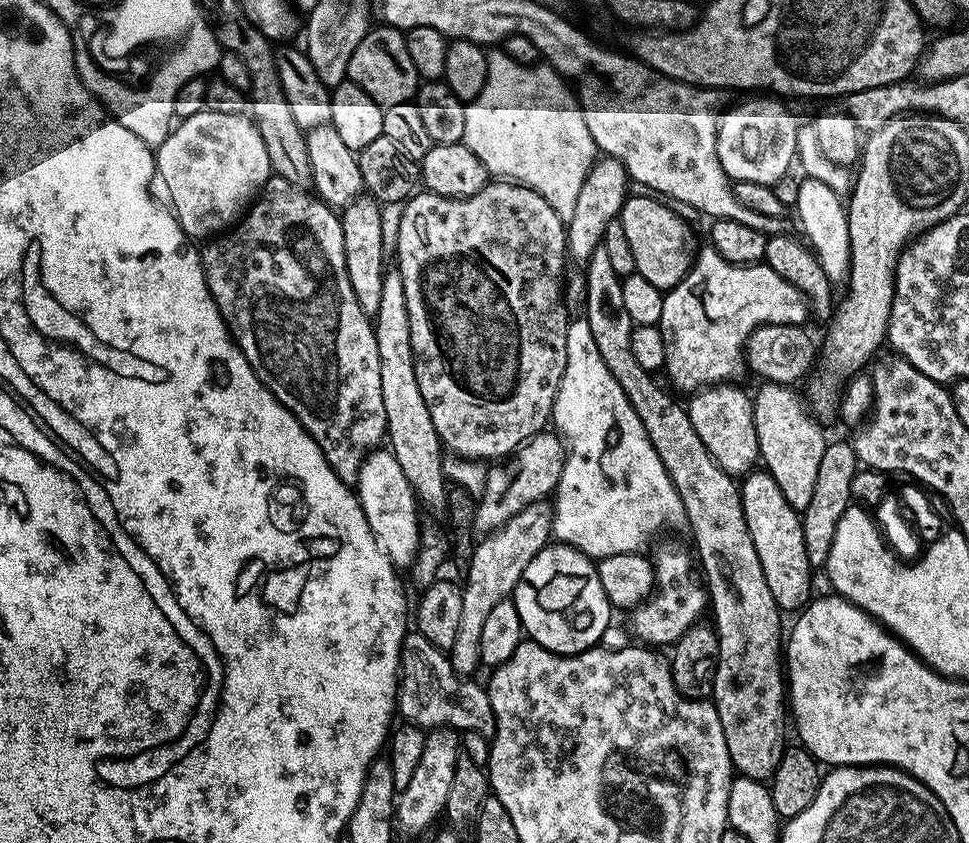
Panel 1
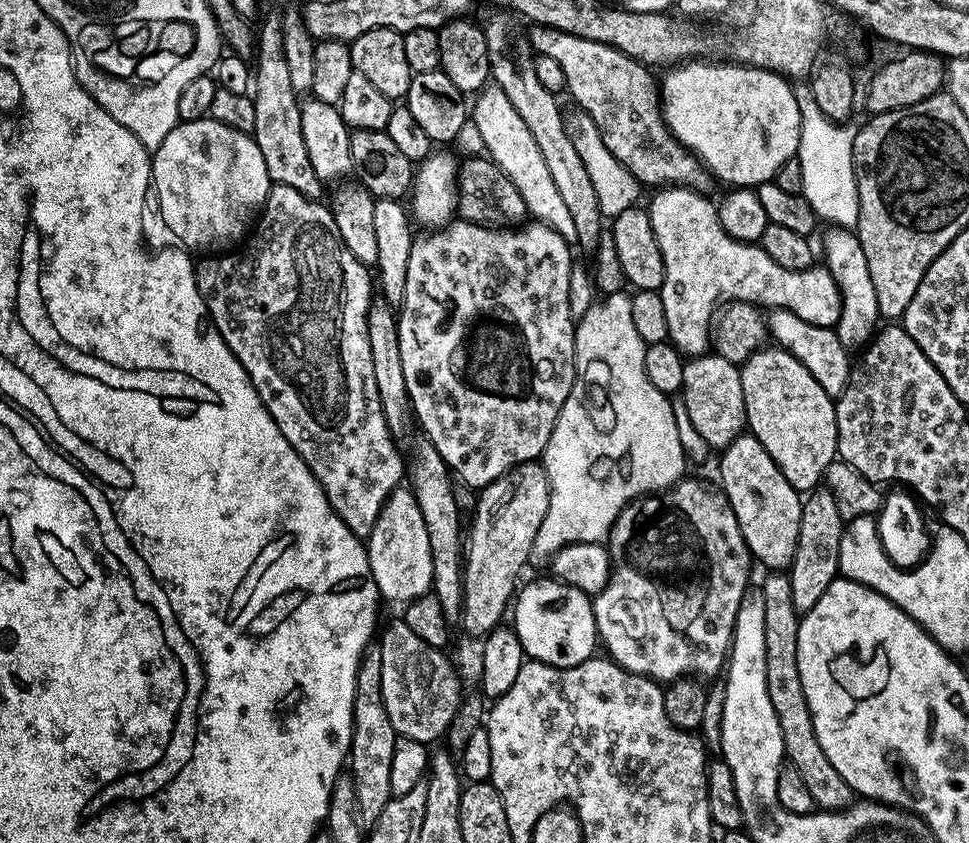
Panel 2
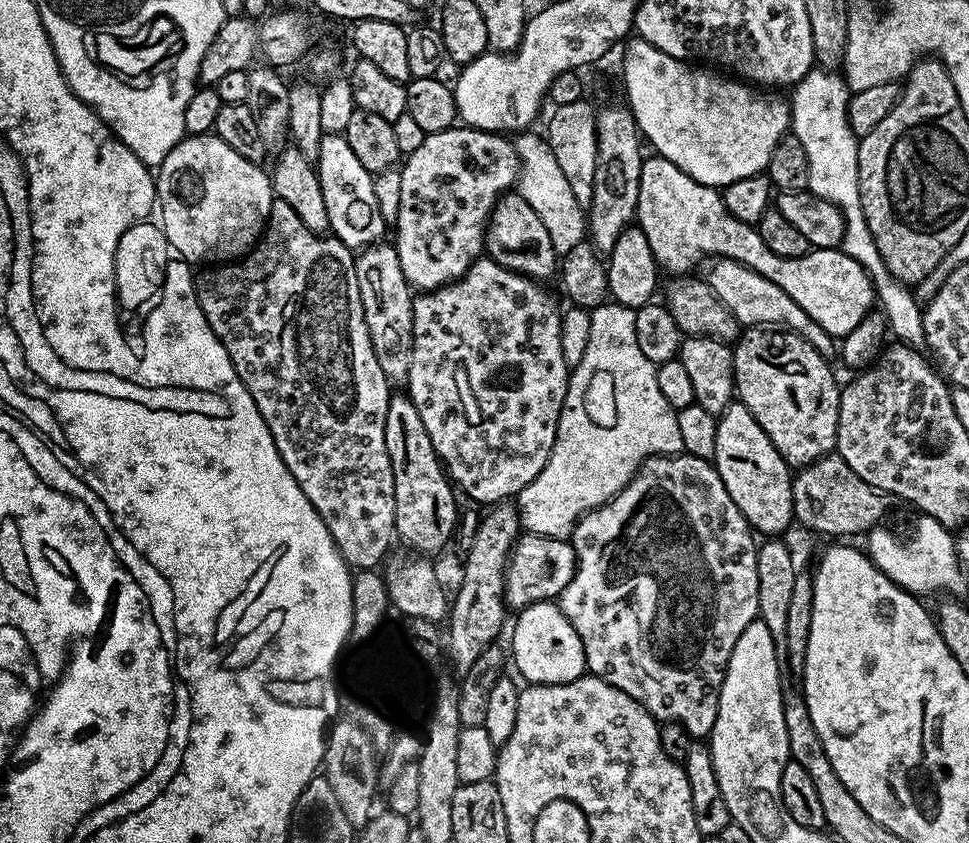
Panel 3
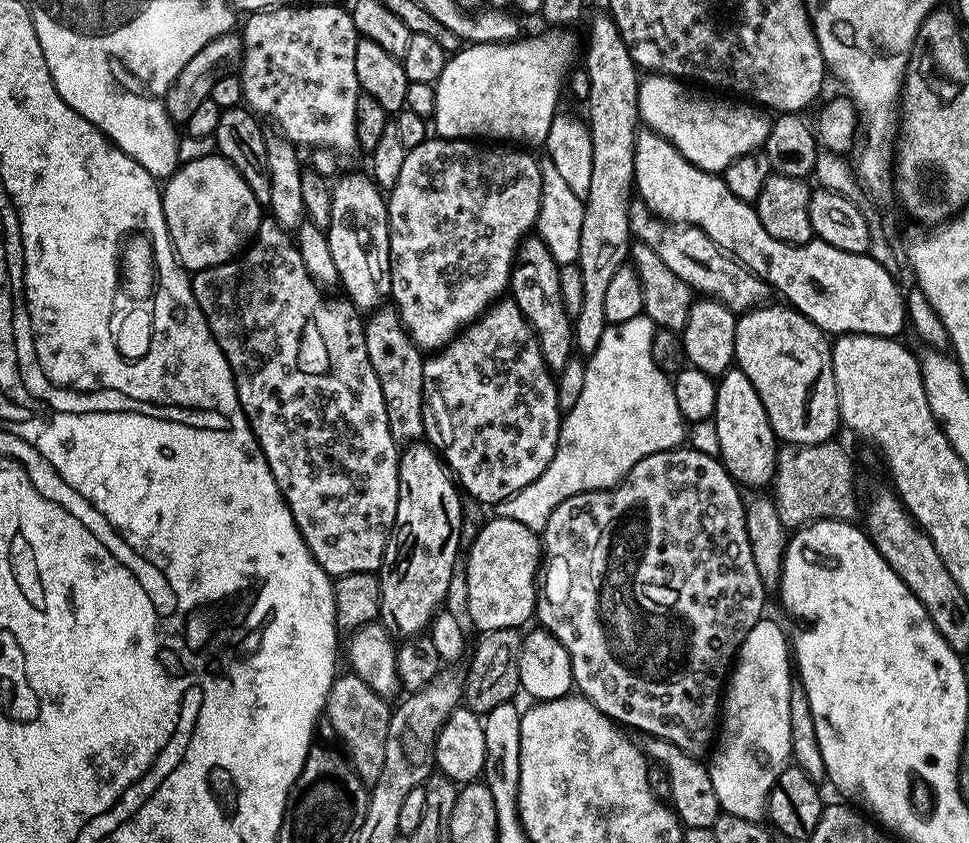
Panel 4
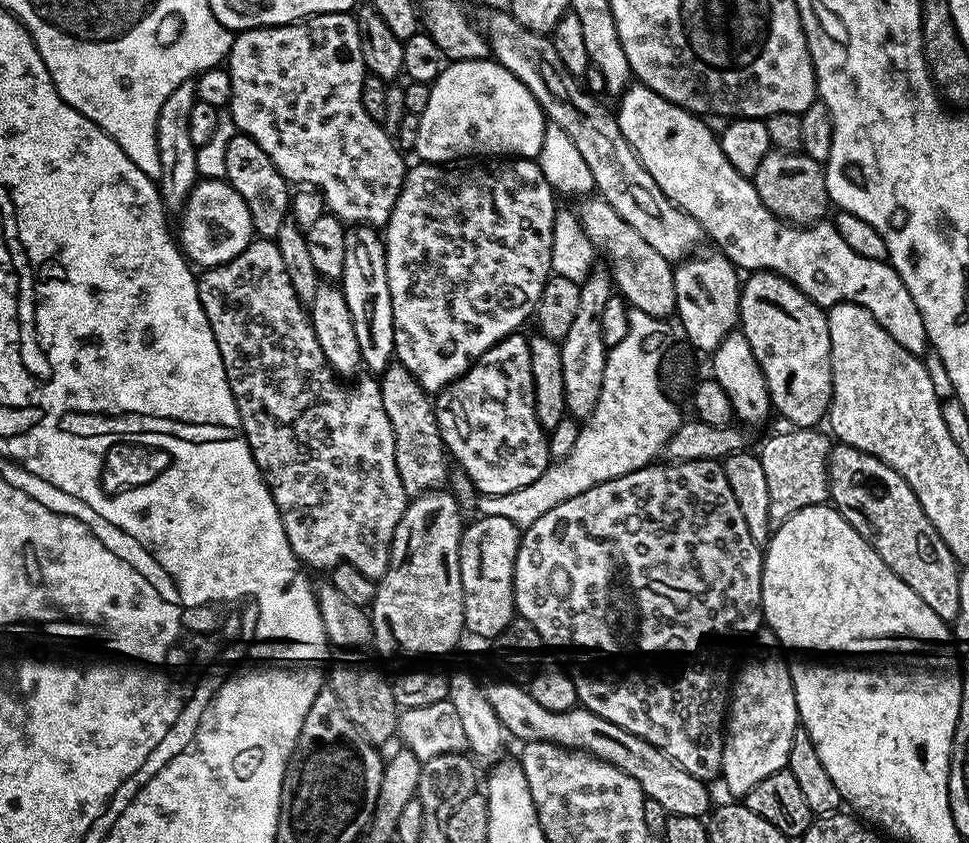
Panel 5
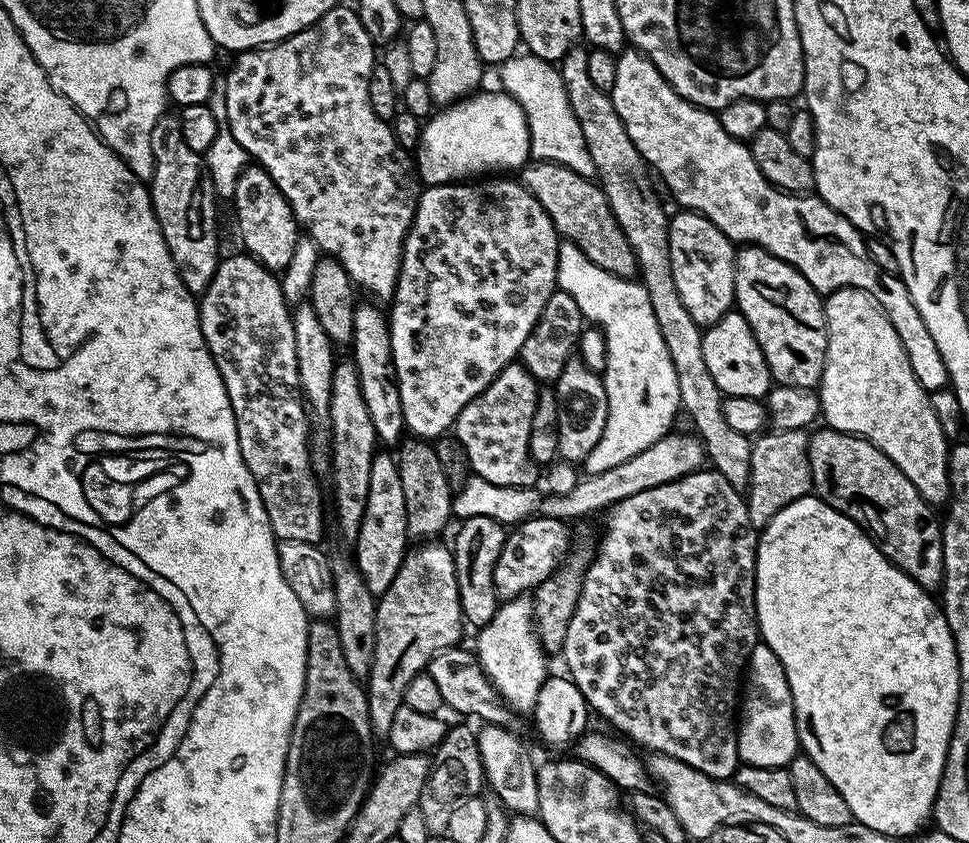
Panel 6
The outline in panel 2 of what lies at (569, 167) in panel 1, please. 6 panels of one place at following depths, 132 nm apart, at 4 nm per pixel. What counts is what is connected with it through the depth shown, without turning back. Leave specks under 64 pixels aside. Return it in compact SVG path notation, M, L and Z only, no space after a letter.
M488 86L475 97L475 100L470 120L473 125L476 123L476 132L484 143L483 151L507 174L510 182L518 186L518 194L522 194L529 213L539 223L558 230L558 234L562 234L564 240L575 241L574 222L558 194L558 186L554 186L550 178L550 170L546 170L546 161L538 151L538 142L534 142L534 134L526 130L526 122L522 122L518 110L510 106L510 98L506 98L501 88Z

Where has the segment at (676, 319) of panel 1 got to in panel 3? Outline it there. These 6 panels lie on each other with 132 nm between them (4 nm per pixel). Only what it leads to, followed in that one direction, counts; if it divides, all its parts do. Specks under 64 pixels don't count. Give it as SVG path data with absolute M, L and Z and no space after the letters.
M655 154L649 155L642 166L642 174L638 182L638 206L636 207L635 223L646 234L650 241L650 250L654 250L654 258L661 269L668 274L688 274L692 267L700 260L700 255L707 258L723 258L737 260L750 270L762 274L762 278L770 278L770 282L782 286L822 330L829 332L834 338L842 338L862 322L868 313L873 311L876 291L872 289L870 278L854 258L850 258L840 248L812 248L802 258L782 258L762 242L759 231L753 225L742 222L726 210L723 195L717 189L708 188L705 184L699 184L690 174L678 170L674 162L663 160Z

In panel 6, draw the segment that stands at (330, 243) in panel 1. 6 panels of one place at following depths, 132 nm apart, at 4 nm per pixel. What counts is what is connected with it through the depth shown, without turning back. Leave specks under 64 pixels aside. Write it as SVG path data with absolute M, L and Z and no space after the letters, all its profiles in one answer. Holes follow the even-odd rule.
M247 254L240 256L225 255L220 263L216 265L216 273L206 286L206 290L199 297L198 307L200 309L200 325L202 334L206 338L206 346L222 374L222 382L228 391L230 406L234 410L236 429L238 430L238 450L242 450L244 465L250 470L252 477L256 479L258 494L264 503L266 514L270 518L272 532L277 541L293 540L319 545L320 535L324 532L324 496L320 493L320 484L316 481L316 472L312 469L312 452L308 449L308 424L310 425L310 413L304 403L304 394L300 391L300 379L298 378L298 354L294 350L294 326L292 325L292 312L289 302L283 297L281 281L277 273L272 272L266 266L259 264L254 257ZM377 451L370 466L370 494L358 541L358 567L368 589L378 596L388 589L390 582L394 582L394 574L398 574L404 561L404 553L410 544L406 530L406 498L402 498L400 465L384 452L387 451Z

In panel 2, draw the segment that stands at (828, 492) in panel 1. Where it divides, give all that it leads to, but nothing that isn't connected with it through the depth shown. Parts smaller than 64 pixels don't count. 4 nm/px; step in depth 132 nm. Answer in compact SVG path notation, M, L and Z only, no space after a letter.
M828 487L813 488L807 493L806 499L800 505L798 546L792 563L786 569L786 574L790 578L790 590L794 594L796 612L806 614L814 610L815 604L822 599L822 594L826 594L826 589L837 583L845 527L844 515L838 510L838 502L834 502L834 494Z

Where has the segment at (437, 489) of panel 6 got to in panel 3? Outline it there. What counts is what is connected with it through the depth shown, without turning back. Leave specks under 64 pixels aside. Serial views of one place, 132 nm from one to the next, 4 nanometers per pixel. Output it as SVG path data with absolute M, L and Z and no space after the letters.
M377 242L361 251L355 257L356 277L358 278L358 294L362 298L362 310L366 318L366 330L370 334L370 342L374 346L374 358L378 358L378 366L382 366L382 374L393 385L403 385L408 379L410 370L410 354L412 353L412 301L414 289L408 283L406 274L402 274L402 262L398 262L398 254L391 243Z

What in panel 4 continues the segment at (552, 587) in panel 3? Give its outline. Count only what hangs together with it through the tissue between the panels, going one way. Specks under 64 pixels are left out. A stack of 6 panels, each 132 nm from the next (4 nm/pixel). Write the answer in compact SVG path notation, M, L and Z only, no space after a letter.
M493 515L492 520L488 520L480 528L480 533L472 540L472 545L467 545L466 556L468 552L468 565L464 568L464 588L468 591L468 616L472 619L472 624L477 628L477 633L483 634L490 630L506 630L507 628L523 629L524 623L529 619L533 619L536 611L536 598L538 595L538 577L542 572L542 540L537 532L530 530L526 526L522 526L522 522L514 522L514 518L506 518L505 516Z

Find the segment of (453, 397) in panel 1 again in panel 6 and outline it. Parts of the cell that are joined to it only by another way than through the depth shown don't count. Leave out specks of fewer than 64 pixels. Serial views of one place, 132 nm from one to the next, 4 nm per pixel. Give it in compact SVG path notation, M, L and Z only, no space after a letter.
M507 364L458 414L454 433L460 439L464 452L468 455L468 464L475 475L482 477L494 486L507 488L535 489L536 479L541 479L541 469L530 454L530 418L534 418L534 406L540 392L538 381L524 368L523 364Z

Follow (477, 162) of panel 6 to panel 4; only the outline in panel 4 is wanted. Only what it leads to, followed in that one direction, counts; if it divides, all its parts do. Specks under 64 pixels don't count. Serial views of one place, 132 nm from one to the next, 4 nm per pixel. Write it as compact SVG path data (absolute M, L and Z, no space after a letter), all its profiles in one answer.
M544 31L548 32L532 36L529 40L517 38L503 44L470 44L451 53L434 85L435 135L446 140L491 138L496 142L511 142L516 146L543 145L546 134L550 134L550 122L558 114L556 103L560 100L560 83L564 80L564 71L571 66L572 55L576 52L567 31Z

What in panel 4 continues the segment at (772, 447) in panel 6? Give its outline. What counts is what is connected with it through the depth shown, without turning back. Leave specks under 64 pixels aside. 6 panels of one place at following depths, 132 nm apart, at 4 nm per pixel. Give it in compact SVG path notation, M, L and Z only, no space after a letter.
M837 442L784 444L776 453L776 477L770 485L778 514L789 530L815 525L817 520L855 521L862 504L856 501L856 472L848 452Z

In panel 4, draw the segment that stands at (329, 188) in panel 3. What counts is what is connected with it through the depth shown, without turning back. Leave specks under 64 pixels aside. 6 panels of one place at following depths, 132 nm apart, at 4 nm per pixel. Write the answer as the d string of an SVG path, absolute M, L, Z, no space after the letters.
M352 172L349 176L343 176L331 185L332 209L330 226L326 229L330 255L334 257L334 266L340 275L339 287L344 288L343 295L357 309L375 310L392 294L388 202L385 193L377 188L371 175Z

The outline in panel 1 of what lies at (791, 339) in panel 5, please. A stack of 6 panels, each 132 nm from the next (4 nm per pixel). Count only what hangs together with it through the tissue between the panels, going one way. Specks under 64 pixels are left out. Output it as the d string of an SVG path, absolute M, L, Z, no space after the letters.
M786 384L759 385L761 388L754 392L752 409L754 410L754 422L758 430L758 446L760 447L760 460L763 467L778 482L778 490L786 497L786 502L795 512L803 513L806 506L810 506L810 497L814 495L814 481L818 478L818 465L822 462L822 454L826 450L829 441L824 437L824 428L819 419L810 411L805 397L796 393L795 387Z

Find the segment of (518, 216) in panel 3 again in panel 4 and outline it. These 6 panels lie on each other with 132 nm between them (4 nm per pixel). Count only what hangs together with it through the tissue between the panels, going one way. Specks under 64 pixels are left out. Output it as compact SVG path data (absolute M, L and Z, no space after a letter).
M529 235L520 243L520 249L516 252L516 263L512 265L510 298L518 306L518 310L522 310L526 322L532 327L532 333L542 350L542 358L548 371L553 374L564 369L566 362L574 356L574 320L566 314L566 306L562 306L562 290L558 287L559 273L558 257L550 254L539 235Z

